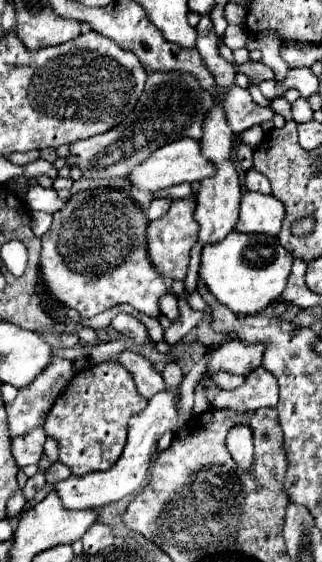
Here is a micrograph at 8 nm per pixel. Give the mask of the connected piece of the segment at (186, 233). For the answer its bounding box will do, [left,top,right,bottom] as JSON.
[148,199,198,281]

